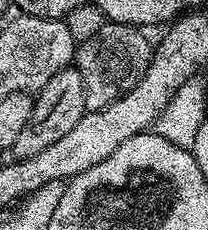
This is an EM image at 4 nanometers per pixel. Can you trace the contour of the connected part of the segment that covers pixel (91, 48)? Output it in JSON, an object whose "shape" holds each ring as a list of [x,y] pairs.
{"shape":[[[112,22],[102,25],[94,27],[91,38],[80,41],[75,48],[75,69],[82,76],[85,107],[89,110],[103,109],[124,92],[130,92],[143,78],[154,53],[151,40],[149,44],[140,27]]]}

